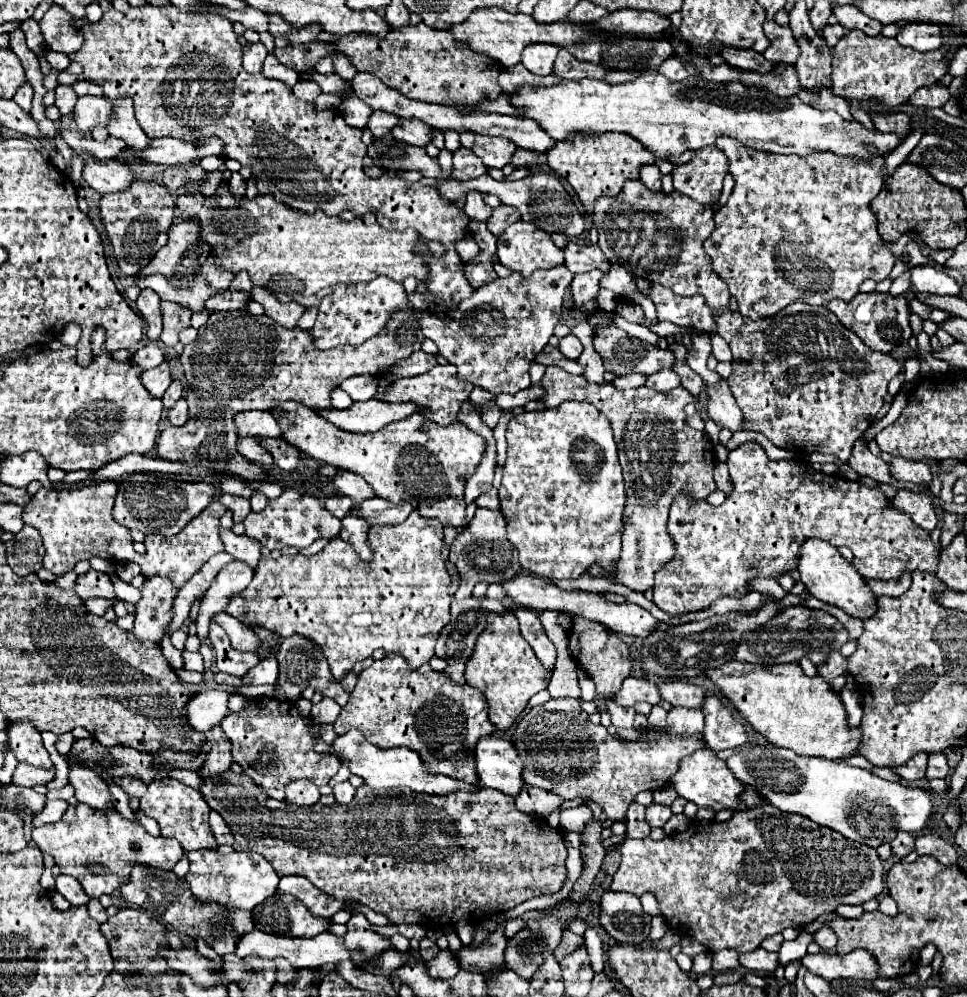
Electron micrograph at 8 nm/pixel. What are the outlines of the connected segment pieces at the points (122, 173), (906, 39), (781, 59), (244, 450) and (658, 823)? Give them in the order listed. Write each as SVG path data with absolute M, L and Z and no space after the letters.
M91 155L83 157L87 159L87 171L83 171L83 179L101 195L127 191L137 181L135 171L129 165L123 165L115 159L101 163L97 159L91 159Z
M909 23L905 27L901 27L897 41L903 47L911 47L915 51L933 51L939 49L943 43L943 35L941 29L933 23Z
M767 23L767 35L771 39L771 47L765 51L765 57L775 63L795 65L799 57L799 45L791 31L791 27L781 27L777 23Z
M243 437L243 439L238 439L237 451L257 463L257 465L273 465L273 459L271 455L267 455L267 451L263 451L263 447L259 447L258 443L259 437Z
M649 805L647 807L647 823L651 827L663 827L671 817L671 809L667 805Z

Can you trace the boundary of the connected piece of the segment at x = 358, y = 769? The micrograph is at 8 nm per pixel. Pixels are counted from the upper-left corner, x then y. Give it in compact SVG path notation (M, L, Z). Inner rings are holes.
M357 729L347 731L345 735L337 737L331 745L329 745L329 753L337 755L353 775L361 777L367 785L371 785L373 789L391 789L391 787L409 787L413 791L419 793L429 793L429 795L447 795L459 789L467 789L471 791L473 787L467 787L465 783L459 783L451 777L445 775L431 775L427 773L427 769L423 767L419 755L411 749L405 747L397 747L397 749L379 749L373 743L369 743L363 735L359 735Z

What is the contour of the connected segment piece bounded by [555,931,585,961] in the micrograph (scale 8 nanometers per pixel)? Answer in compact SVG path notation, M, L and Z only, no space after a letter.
M567 931L567 935L563 935L559 947L555 949L555 959L561 961L565 955L569 955L569 953L575 951L575 949L579 949L583 943L585 943L583 935L575 935L573 931Z

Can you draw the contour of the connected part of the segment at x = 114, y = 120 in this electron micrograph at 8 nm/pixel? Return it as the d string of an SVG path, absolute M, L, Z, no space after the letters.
M119 97L119 99L111 101L111 105L113 105L111 119L107 123L109 135L127 141L131 149L139 151L139 147L145 147L149 143L149 137L143 133L143 129L139 127L139 123L133 115L131 99L129 97Z

